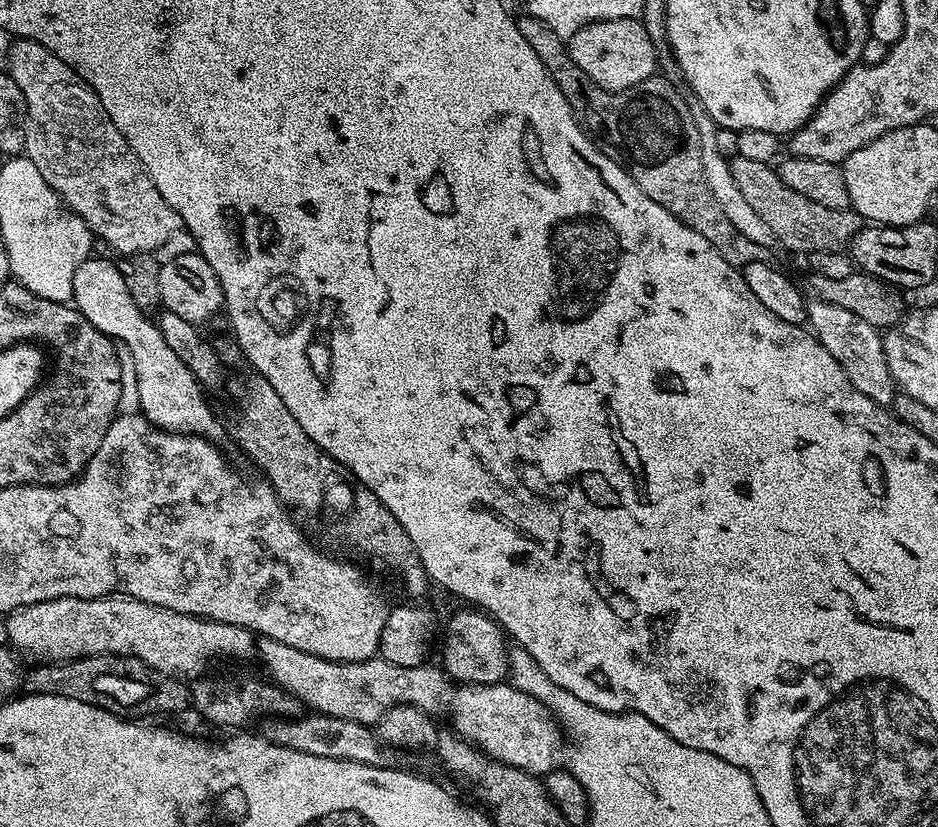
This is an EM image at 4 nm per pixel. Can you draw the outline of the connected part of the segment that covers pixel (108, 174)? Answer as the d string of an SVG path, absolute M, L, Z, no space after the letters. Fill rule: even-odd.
M17 39L10 50L10 58L8 59L6 71L9 76L14 78L14 82L18 82L18 87L22 89L22 94L26 94L28 133L26 134L26 142L24 143L24 152L28 159L34 162L34 166L38 166L38 170L42 173L42 178L46 178L46 182L50 182L52 189L84 219L86 226L92 231L93 237L100 239L101 236L116 251L116 254L129 256L135 252L155 253L157 251L156 248L162 247L176 231L181 231L182 225L179 214L174 210L174 206L170 206L170 202L166 202L166 198L162 198L158 186L154 186L154 182L150 178L150 174L142 166L138 154L134 154L134 150L130 150L130 142L126 142L122 130L118 130L118 126L114 126L110 114L106 114L102 102L96 97L96 91L88 84L85 84L83 78L74 69L66 66L66 62L62 62L62 58L58 58L50 50L46 50L46 46L42 46L37 40Z

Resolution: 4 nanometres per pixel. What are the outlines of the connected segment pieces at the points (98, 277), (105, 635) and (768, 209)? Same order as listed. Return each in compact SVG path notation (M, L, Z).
M96 259L84 260L82 266L78 266L78 270L74 270L72 300L75 308L98 331L111 336L113 341L119 342L121 345L124 343L128 347L128 352L132 355L132 368L136 371L136 396L140 399L139 411L155 428L160 428L164 432L180 432L184 436L200 436L203 440L213 442L220 442L220 439L225 439L226 428L221 417L219 420L212 413L212 408L208 405L207 398L204 397L207 396L205 389L200 387L196 376L186 366L186 362L182 362L182 358L178 358L178 354L174 354L174 350L170 350L166 338L162 338L159 323L153 317L151 320L148 317L151 315L145 309L137 306L134 298L130 298L130 290L126 290L126 278L122 278L122 274L116 269L115 263L111 259L109 261Z
M113 594L98 598L54 598L46 602L34 602L6 616L8 641L21 657L29 656L32 662L59 662L80 660L83 656L133 656L156 672L177 678L201 677L211 660L244 660L252 652L253 633L233 624L220 624L199 616L187 616L162 606L147 604L133 596Z
M733 156L729 159L730 174L734 174L734 182L738 190L746 197L747 204L754 209L754 214L770 226L776 244L789 248L792 252L807 254L818 250L847 249L851 245L854 234L862 227L862 218L851 210L830 210L830 206L818 206L818 202L810 202L810 198L802 198L798 190L790 190L786 182L782 182L779 171L772 164L754 162L750 158Z

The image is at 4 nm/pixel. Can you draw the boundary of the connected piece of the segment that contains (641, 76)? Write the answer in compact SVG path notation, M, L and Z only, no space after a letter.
M610 18L609 20L599 20L590 22L582 26L573 36L567 37L568 53L570 58L581 70L595 82L600 88L605 88L607 92L627 92L630 88L638 88L644 85L651 76L658 72L658 46L650 38L646 30L643 19L637 18Z

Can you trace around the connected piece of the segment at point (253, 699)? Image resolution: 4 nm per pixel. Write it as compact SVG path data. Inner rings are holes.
M240 676L237 680L206 679L208 678L197 679L191 685L190 704L212 724L221 724L224 728L232 728L228 730L244 730L247 729L244 728L247 724L254 723L259 716L296 718L301 715L302 708L296 697L291 696L282 688L277 688L267 679L255 680L252 676Z

